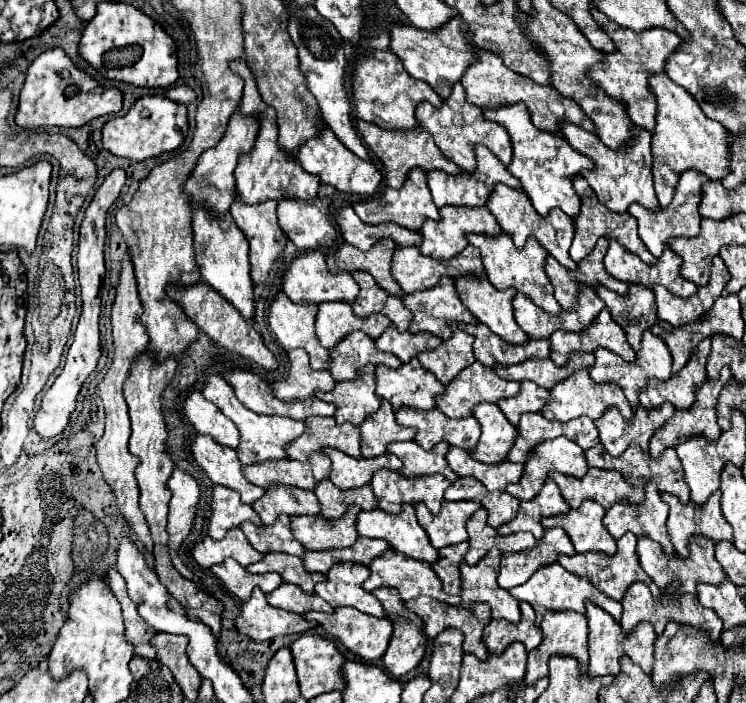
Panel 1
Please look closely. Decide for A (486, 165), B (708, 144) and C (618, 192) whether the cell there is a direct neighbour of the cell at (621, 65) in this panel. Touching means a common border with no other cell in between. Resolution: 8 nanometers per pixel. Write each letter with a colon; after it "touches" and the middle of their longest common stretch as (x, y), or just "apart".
A: apart
B: touches (654, 98)
C: touches (644, 128)

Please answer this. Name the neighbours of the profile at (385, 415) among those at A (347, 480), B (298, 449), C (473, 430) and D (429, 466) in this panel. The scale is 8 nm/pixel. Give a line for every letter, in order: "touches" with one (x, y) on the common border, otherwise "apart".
A: touches (375, 456)
B: touches (360, 441)
C: touches (405, 426)
D: touches (398, 441)

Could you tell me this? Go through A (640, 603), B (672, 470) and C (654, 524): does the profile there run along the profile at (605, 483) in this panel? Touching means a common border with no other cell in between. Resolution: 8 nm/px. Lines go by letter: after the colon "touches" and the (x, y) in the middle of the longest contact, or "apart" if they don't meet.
A: apart
B: touches (620, 474)
C: touches (630, 501)

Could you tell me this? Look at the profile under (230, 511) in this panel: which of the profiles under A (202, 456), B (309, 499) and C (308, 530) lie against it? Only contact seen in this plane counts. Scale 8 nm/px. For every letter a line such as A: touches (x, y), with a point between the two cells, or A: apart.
A: touches (236, 492)
B: touches (257, 514)
C: apart

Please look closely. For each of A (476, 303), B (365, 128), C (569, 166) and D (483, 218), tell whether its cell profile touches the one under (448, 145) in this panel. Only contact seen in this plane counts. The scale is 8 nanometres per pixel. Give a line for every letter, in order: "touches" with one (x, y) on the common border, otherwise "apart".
A: apart
B: touches (440, 149)
C: touches (506, 130)
D: apart

